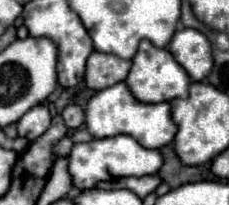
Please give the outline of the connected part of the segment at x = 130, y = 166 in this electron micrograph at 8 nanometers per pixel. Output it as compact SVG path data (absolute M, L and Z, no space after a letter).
M116 135L116 137L106 137L106 139L92 139L88 143L76 143L72 147L72 151L68 153L70 159L70 175L72 175L72 183L78 189L92 189L96 183L100 181L108 181L108 177L112 179L120 179L120 177L142 177L142 175L154 175L160 171L164 157L158 149L144 149L136 139L132 139L130 135Z

